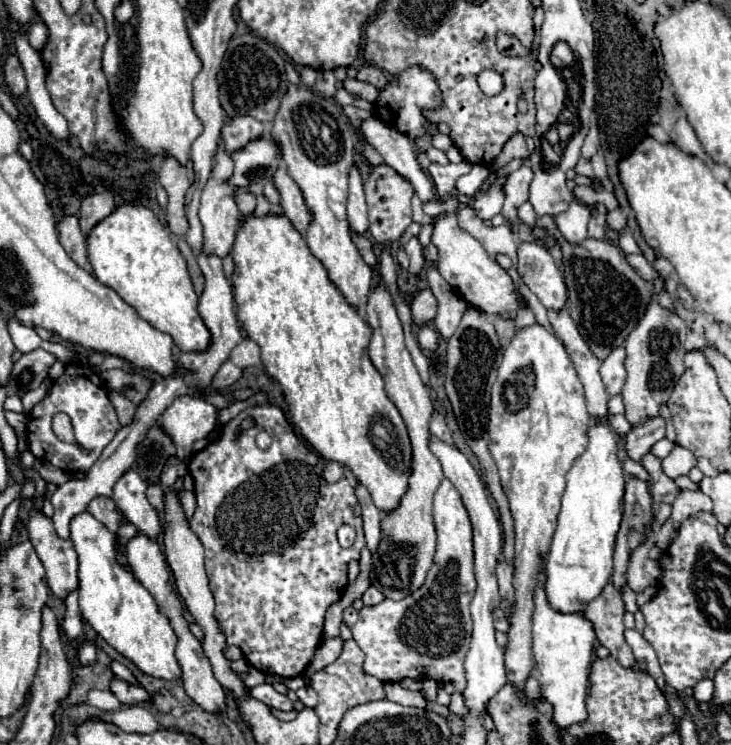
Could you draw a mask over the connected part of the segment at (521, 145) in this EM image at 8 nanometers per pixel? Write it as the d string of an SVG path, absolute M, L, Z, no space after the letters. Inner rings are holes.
M519 133L507 141L507 145L503 147L501 155L495 161L495 167L507 165L513 159L529 159L529 149L527 149L526 139L523 135L519 135Z

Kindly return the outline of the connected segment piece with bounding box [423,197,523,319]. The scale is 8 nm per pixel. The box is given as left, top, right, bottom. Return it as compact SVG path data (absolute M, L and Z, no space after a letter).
M445 199L443 203L437 201L429 201L423 205L423 211L429 217L441 215L441 213L449 213L445 219L435 221L435 231L431 237L431 243L439 249L439 263L437 269L441 273L441 277L459 293L463 295L463 299L473 305L475 309L489 313L489 315L499 315L503 319L515 319L517 311L521 309L523 297L519 293L519 287L513 283L513 279L507 275L505 269L501 269L501 265L491 259L487 255L487 251L483 249L483 245L471 237L469 233L465 233L463 229L459 229L457 221L455 221L455 207L459 201L455 199Z

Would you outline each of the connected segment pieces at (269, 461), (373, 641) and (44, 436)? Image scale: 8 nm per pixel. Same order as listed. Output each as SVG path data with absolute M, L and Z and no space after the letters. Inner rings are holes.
M269 403L241 411L221 427L215 441L207 443L207 447L197 451L187 463L197 497L191 529L205 549L205 569L217 605L215 617L227 643L241 647L247 663L265 675L297 677L305 671L321 641L325 611L331 603L339 601L345 591L347 565L349 561L359 559L359 553L365 547L363 519L353 513L357 503L355 489L345 477L337 483L327 483L321 477L323 465L325 461L299 441L283 411ZM249 417L255 425L235 435L239 425ZM259 431L267 431L273 439L267 449L259 449L255 443ZM341 525L351 525L357 533L357 539L349 549L343 549L337 543L337 529Z
M443 479L433 501L433 517L435 517L435 529L437 529L437 553L433 567L427 573L425 583L411 593L409 597L401 601L385 599L379 605L363 607L359 611L357 623L351 627L353 639L365 653L365 673L381 679L381 681L399 681L405 677L423 679L433 677L435 681L451 681L457 689L467 685L463 661L467 655L467 649L471 645L471 597L475 595L475 571L473 571L473 545L471 545L471 523L467 509L461 503L461 497L457 489Z
M69 363L65 373L51 385L45 399L41 399L27 417L27 443L31 453L37 459L49 461L53 467L63 469L65 473L89 471L91 465L99 459L105 445L115 437L121 429L115 409L109 403L107 387L101 381L99 373L83 363ZM55 413L67 413L71 417L75 443L63 443L51 429L51 417Z

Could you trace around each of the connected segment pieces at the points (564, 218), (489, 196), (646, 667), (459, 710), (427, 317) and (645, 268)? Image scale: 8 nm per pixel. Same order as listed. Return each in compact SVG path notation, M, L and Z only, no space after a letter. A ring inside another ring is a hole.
M573 201L565 213L555 217L555 223L567 243L579 245L581 241L587 239L589 217L591 217L591 207L583 207L577 201Z
M499 179L495 185L491 185L491 189L481 195L475 203L473 203L473 211L477 213L477 217L481 221L487 221L491 219L493 215L501 213L501 207L503 207L503 193L501 193L501 187L503 187L503 179Z
M627 629L627 631L625 631L625 639L627 639L629 647L631 647L633 653L635 653L637 667L643 669L645 673L649 673L649 675L655 679L657 687L659 687L659 689L665 693L665 697L667 697L665 681L663 681L665 677L663 677L663 671L661 671L661 667L659 667L659 661L657 661L657 657L655 657L655 651L653 651L653 647L649 645L649 641L645 641L643 635L637 633L635 629Z
M459 691L451 693L449 709L451 709L455 715L459 715L459 717L463 717L463 713L467 713L467 705L465 705L465 701L463 701L463 693L459 693Z
M423 289L411 303L411 317L415 325L427 325L435 319L437 313L437 301L431 293L431 289Z
M639 253L639 255L627 255L627 261L631 267L635 267L635 271L643 277L643 279L655 279L657 273L653 271L653 267L647 263L647 259Z

